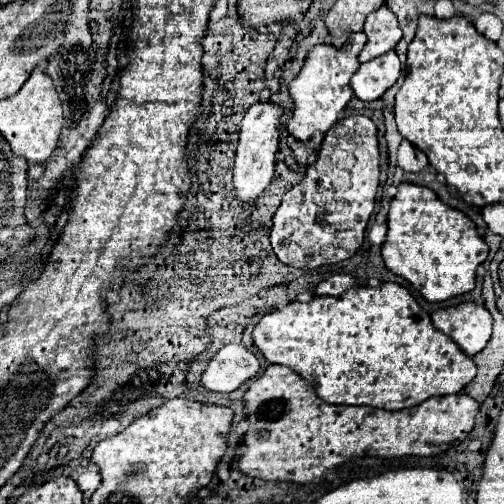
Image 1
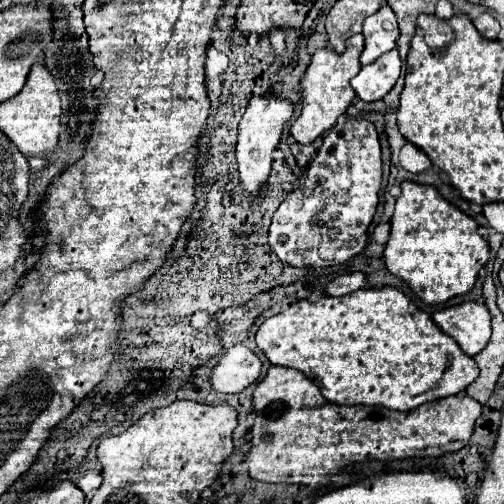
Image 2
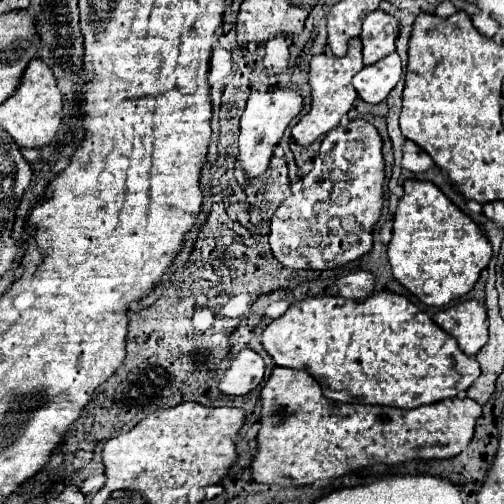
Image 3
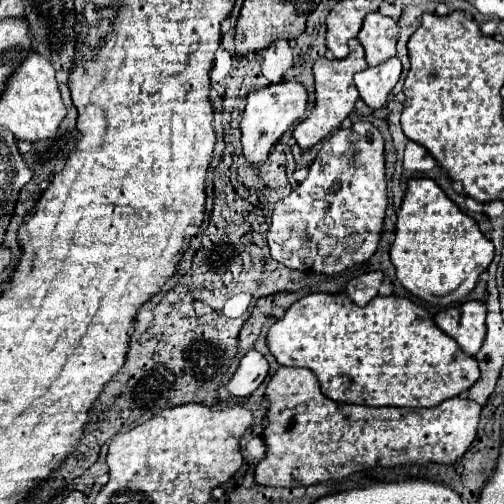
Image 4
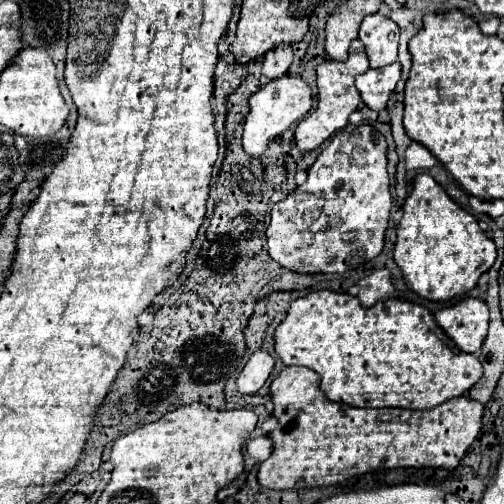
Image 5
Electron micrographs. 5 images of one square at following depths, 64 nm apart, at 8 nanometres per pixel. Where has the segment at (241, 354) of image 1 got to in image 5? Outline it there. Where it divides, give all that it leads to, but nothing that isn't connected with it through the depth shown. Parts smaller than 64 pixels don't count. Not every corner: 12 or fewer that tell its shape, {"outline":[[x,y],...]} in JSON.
{"outline":[[256,350],[236,380],[240,394],[258,392],[274,358]]}

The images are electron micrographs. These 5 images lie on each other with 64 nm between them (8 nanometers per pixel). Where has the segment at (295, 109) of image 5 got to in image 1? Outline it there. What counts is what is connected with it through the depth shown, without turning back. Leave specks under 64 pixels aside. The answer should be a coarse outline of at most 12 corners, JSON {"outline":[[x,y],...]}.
{"outline":[[258,102],[240,128],[234,188],[252,204],[274,180],[282,108]]}

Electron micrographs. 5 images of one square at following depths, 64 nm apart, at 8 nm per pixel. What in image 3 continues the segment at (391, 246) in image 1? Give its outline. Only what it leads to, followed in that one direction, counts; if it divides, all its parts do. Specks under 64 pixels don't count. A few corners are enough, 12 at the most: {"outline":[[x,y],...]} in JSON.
{"outline":[[406,180],[388,262],[428,306],[470,292],[492,246],[432,182]]}

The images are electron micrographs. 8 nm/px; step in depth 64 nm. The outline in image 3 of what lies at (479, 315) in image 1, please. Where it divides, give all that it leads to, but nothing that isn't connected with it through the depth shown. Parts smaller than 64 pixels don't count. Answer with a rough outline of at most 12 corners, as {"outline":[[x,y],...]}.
{"outline":[[466,300],[434,322],[468,356],[488,342],[486,308]]}

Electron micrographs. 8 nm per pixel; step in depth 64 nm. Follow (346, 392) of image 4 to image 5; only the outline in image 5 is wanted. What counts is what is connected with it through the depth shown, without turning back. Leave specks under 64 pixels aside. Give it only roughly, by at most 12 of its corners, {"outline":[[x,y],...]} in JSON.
{"outline":[[330,290],[274,330],[348,406],[426,410],[482,376],[426,308]]}

